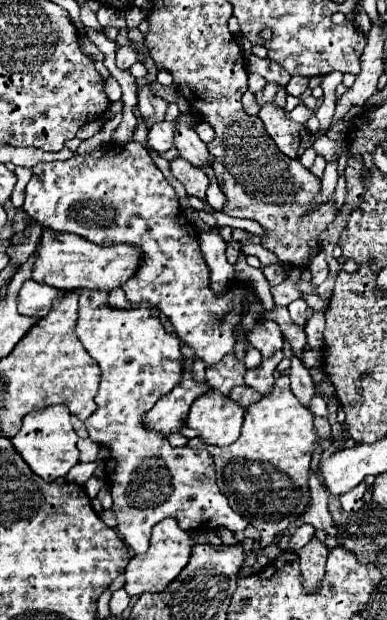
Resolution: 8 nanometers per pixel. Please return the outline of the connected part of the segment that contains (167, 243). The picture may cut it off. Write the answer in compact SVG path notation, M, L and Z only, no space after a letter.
M132 141L126 145L100 147L90 155L78 155L68 161L38 163L32 171L34 175L26 185L26 199L22 207L36 223L50 227L54 231L76 233L98 245L130 243L142 249L144 253L142 269L136 271L136 277L132 277L132 281L128 281L128 287L132 283L132 289L126 289L124 285L124 293L132 303L148 301L156 307L162 307L162 313L174 325L176 337L194 351L196 355L194 359L204 361L208 367L216 365L224 355L234 351L234 347L238 345L236 337L238 327L242 329L246 339L250 337L254 325L264 315L258 295L254 293L254 289L240 285L239 282L233 282L233 286L229 286L226 293L221 295L210 289L210 279L208 279L210 271L206 261L200 257L196 231L180 215L180 203L174 193L174 187L166 181L162 171L152 161L150 153L140 143Z

